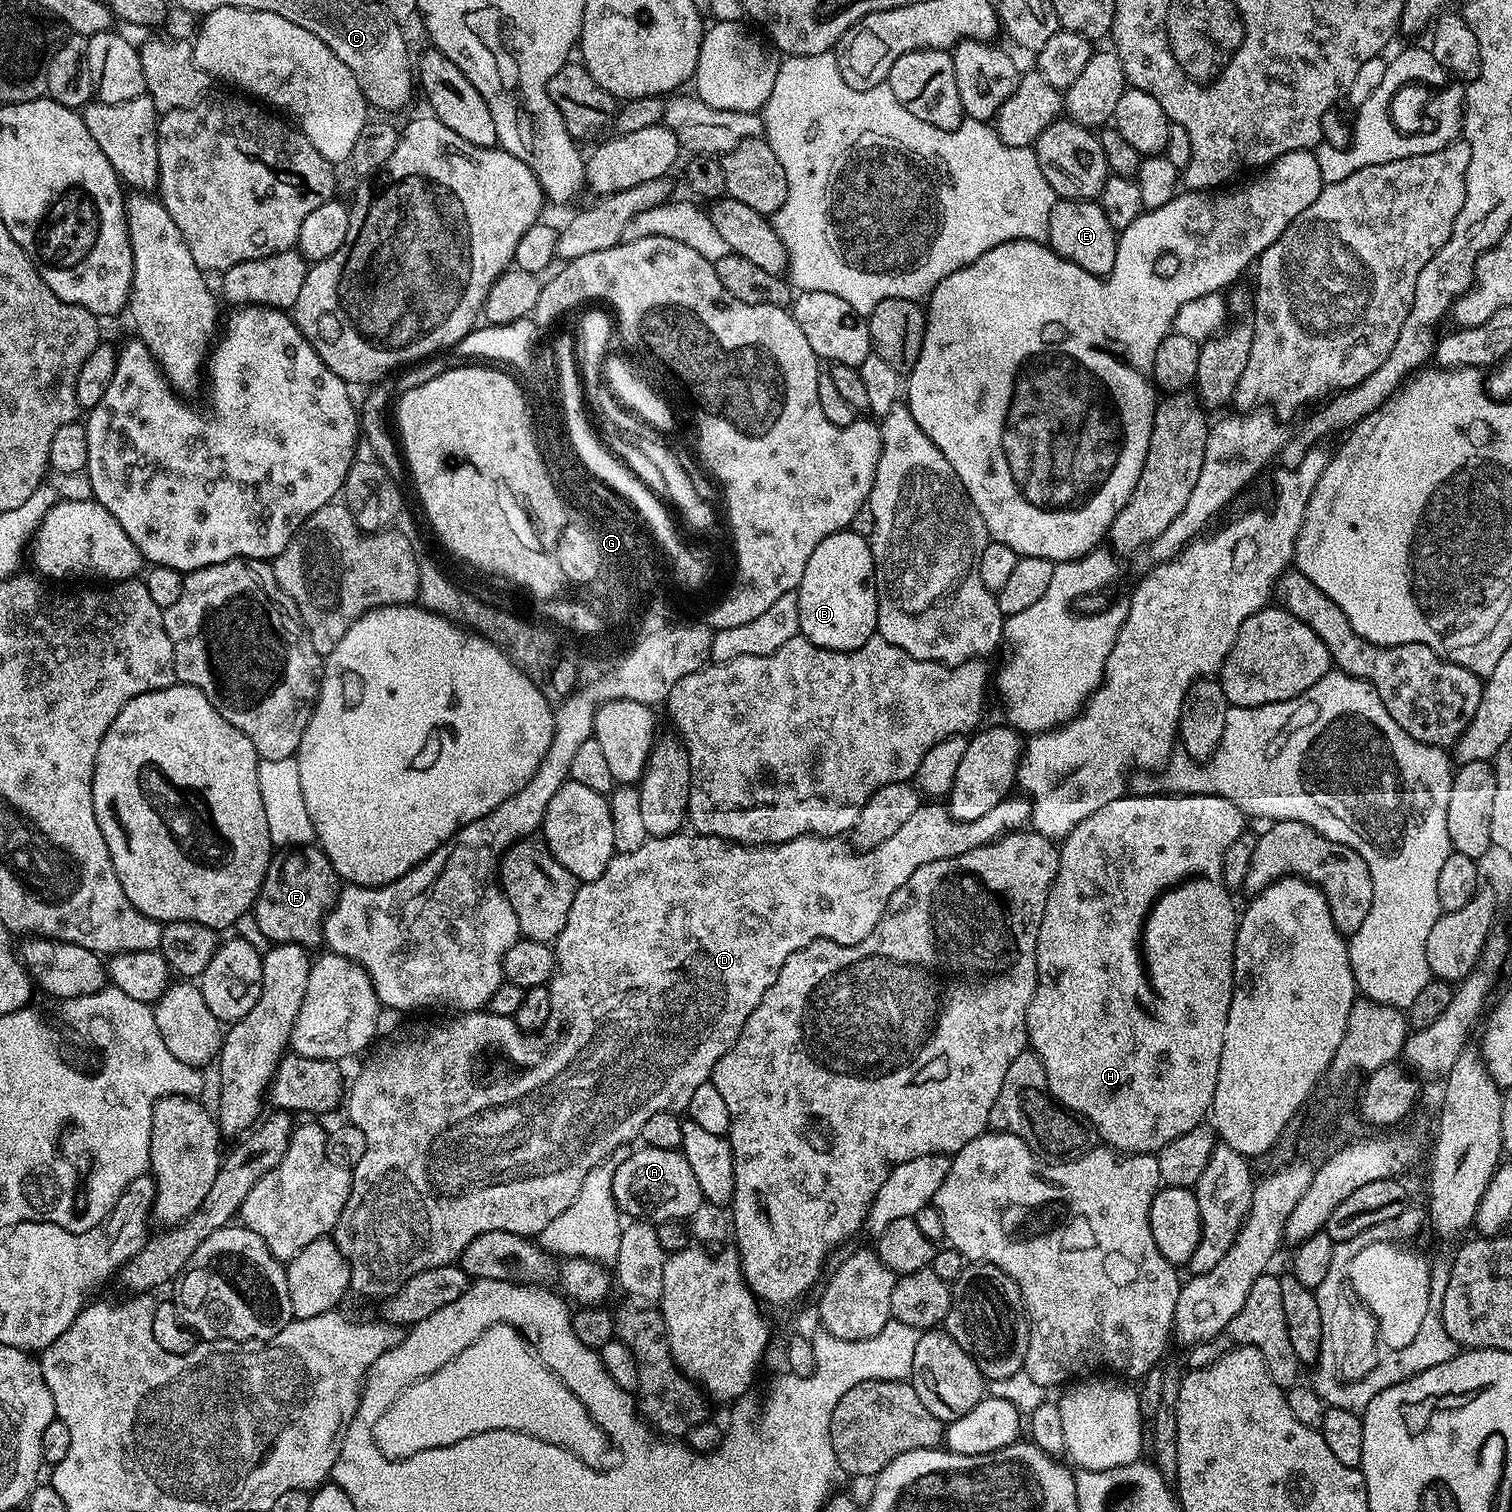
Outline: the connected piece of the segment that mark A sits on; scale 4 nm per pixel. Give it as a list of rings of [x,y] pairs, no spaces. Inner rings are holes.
[[[640,1146],[637,1152],[629,1151],[627,1158],[616,1164],[614,1196],[621,1213],[629,1212],[632,1218],[651,1217],[656,1222],[687,1221],[706,1202],[683,1152],[647,1146]]]

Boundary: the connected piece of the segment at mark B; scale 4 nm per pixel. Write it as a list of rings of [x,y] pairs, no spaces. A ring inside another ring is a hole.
[[[835,532],[810,554],[802,582],[800,598],[800,632],[811,644],[835,652],[852,652],[877,635],[878,598],[872,545],[857,532]]]

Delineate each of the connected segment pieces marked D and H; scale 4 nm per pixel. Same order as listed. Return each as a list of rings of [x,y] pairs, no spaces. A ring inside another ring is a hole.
[[[1012,794],[1009,795],[1008,799],[998,802],[998,806],[994,806],[994,810],[990,810],[990,814],[982,814],[982,818],[976,818],[974,822],[962,822],[961,820],[956,820],[950,815],[950,813],[948,813],[948,809],[943,803],[921,803],[920,809],[917,810],[916,813],[908,819],[908,821],[906,821],[906,826],[902,826],[902,830],[895,832],[891,838],[886,838],[886,842],[882,842],[882,846],[874,846],[873,848],[867,850],[857,851],[857,849],[853,848],[851,843],[844,838],[829,838],[827,836],[814,836],[811,834],[807,836],[799,836],[798,839],[791,840],[786,844],[749,846],[746,844],[729,843],[729,841],[722,840],[717,836],[702,836],[699,834],[691,834],[692,836],[687,836],[687,831],[681,830],[677,832],[675,836],[657,836],[655,838],[650,838],[642,846],[638,846],[638,850],[634,850],[630,854],[622,854],[621,852],[617,852],[616,855],[613,856],[612,861],[606,866],[604,873],[601,874],[597,880],[589,880],[581,883],[579,887],[577,887],[576,893],[574,894],[574,902],[570,906],[570,914],[566,918],[566,926],[563,930],[561,930],[560,935],[557,936],[554,941],[554,955],[556,957],[558,971],[555,973],[554,979],[551,981],[550,991],[553,997],[561,997],[566,1002],[566,1009],[569,1010],[571,1019],[571,1029],[568,1031],[567,1039],[564,1039],[563,1044],[560,1044],[559,1051],[551,1055],[546,1064],[541,1064],[540,1068],[535,1072],[528,1072],[527,1075],[520,1076],[519,1079],[513,1080],[512,1083],[509,1083],[509,1079],[505,1078],[503,1075],[497,1078],[497,1080],[493,1080],[493,1078],[489,1079],[487,1075],[483,1076],[482,1088],[480,1088],[482,1098],[450,1098],[448,1088],[452,1088],[452,1080],[448,1082],[444,1076],[448,1076],[448,1072],[452,1070],[452,1066],[479,1066],[482,1061],[478,1058],[474,1058],[474,1055],[477,1051],[481,1050],[484,1045],[489,1045],[490,1042],[496,1042],[503,1036],[512,1038],[517,1035],[518,1029],[513,1017],[499,1016],[493,1012],[481,1010],[479,1012],[466,1012],[457,1015],[457,1020],[448,1020],[445,1024],[438,1025],[433,1032],[428,1032],[425,1036],[418,1037],[417,1040],[402,1041],[401,1044],[389,1054],[389,1056],[384,1056],[381,1060],[370,1061],[369,1064],[357,1074],[356,1081],[354,1081],[353,1084],[351,1081],[350,1087],[346,1092],[346,1108],[348,1104],[347,1119],[354,1126],[358,1126],[358,1130],[362,1130],[362,1134],[366,1134],[366,1154],[362,1154],[362,1158],[358,1163],[356,1163],[356,1167],[351,1169],[352,1193],[348,1199],[348,1207],[342,1210],[340,1220],[336,1223],[334,1229],[334,1239],[336,1245],[338,1246],[338,1250],[342,1250],[342,1254],[346,1259],[348,1259],[348,1265],[350,1266],[350,1278],[352,1279],[350,1285],[351,1291],[353,1293],[361,1292],[364,1296],[380,1296],[379,1298],[393,1296],[397,1291],[399,1291],[403,1284],[407,1282],[408,1279],[414,1278],[416,1274],[421,1274],[426,1270],[434,1270],[435,1267],[446,1267],[448,1264],[456,1264],[457,1261],[459,1261],[462,1250],[466,1250],[466,1246],[470,1246],[470,1242],[474,1238],[478,1238],[478,1234],[482,1234],[483,1232],[489,1232],[490,1230],[502,1230],[503,1232],[513,1232],[519,1236],[526,1236],[529,1238],[535,1237],[538,1233],[540,1233],[540,1231],[542,1231],[543,1228],[550,1226],[550,1222],[554,1222],[554,1218],[558,1218],[558,1214],[562,1214],[562,1210],[566,1210],[570,1207],[570,1205],[574,1202],[574,1198],[578,1194],[578,1190],[582,1190],[582,1182],[586,1182],[586,1174],[590,1174],[590,1170],[594,1170],[600,1164],[605,1163],[605,1161],[609,1158],[615,1157],[616,1151],[619,1148],[631,1145],[631,1140],[633,1139],[635,1141],[637,1137],[639,1137],[642,1126],[646,1126],[646,1122],[650,1117],[654,1114],[658,1114],[659,1112],[675,1112],[680,1114],[687,1109],[688,1103],[690,1102],[690,1097],[694,1094],[694,1090],[698,1090],[698,1086],[702,1086],[703,1084],[711,1081],[714,1066],[718,1066],[718,1062],[722,1058],[722,1054],[726,1054],[734,1046],[734,1042],[738,1038],[738,1034],[742,1030],[742,1026],[746,1022],[746,1018],[750,1018],[750,1014],[754,1014],[754,1010],[758,1006],[758,1002],[762,1002],[762,998],[766,994],[766,990],[770,990],[770,986],[774,986],[774,982],[778,978],[778,974],[782,970],[782,966],[786,962],[786,958],[790,958],[790,954],[794,954],[798,950],[802,950],[806,946],[810,946],[810,942],[814,942],[815,940],[833,940],[842,946],[854,946],[858,942],[862,942],[870,934],[870,930],[874,930],[874,926],[878,926],[878,922],[882,918],[882,914],[886,910],[886,906],[890,902],[890,898],[894,894],[894,890],[898,890],[898,886],[905,884],[910,878],[910,874],[914,874],[914,870],[918,870],[920,866],[926,866],[930,862],[938,862],[942,858],[958,858],[958,854],[966,854],[970,850],[991,844],[992,841],[998,840],[1001,836],[1006,836],[1010,832],[1023,829],[1025,825],[1029,823],[1031,815],[1031,803],[1029,803],[1023,795]],[[580,936],[602,936],[602,938],[606,938],[606,942],[604,942],[604,944],[612,944],[612,942],[616,942],[616,938],[618,938],[618,942],[620,942],[620,936],[622,936],[622,938],[624,938],[624,958],[626,958],[626,966],[632,970],[632,972],[630,972],[630,976],[640,976],[640,978],[646,982],[646,988],[644,988],[644,990],[646,990],[646,994],[640,994],[640,990],[638,990],[638,992],[632,992],[632,990],[628,990],[628,988],[626,988],[624,992],[622,992],[622,990],[620,990],[620,992],[614,992],[612,988],[610,988],[610,990],[608,990],[608,988],[604,988],[606,992],[602,992],[602,990],[598,990],[598,992],[596,992],[596,988],[588,988],[588,990],[584,988],[584,990],[580,992],[580,950],[586,950],[586,948],[580,948],[580,946],[588,946],[586,942],[580,942]],[[582,996],[584,996],[584,1000],[588,1002],[588,1006],[586,1006],[584,1014],[586,1014],[586,1016],[590,1016],[590,1018],[588,1018],[588,1020],[590,1020],[590,1030],[592,1030],[590,1034],[580,1034],[580,1000],[582,1000]],[[630,1026],[632,1026],[632,1030],[636,1030],[636,1036],[634,1036],[634,1034],[630,1034],[630,1038],[632,1038],[632,1042],[634,1042],[634,1044],[632,1044],[632,1046],[616,1046],[616,1032],[626,1032],[626,1030],[630,1030]],[[582,1096],[584,1096],[584,1116],[580,1116],[580,1100],[582,1100]]]
[[[1125,794],[1119,796],[1114,802],[1106,802],[1106,806],[1102,806],[1102,810],[1094,810],[1094,814],[1090,814],[1090,818],[1082,818],[1082,822],[1078,822],[1078,826],[1074,826],[1074,830],[1070,830],[1070,834],[1064,837],[1062,843],[1059,845],[1060,861],[1058,862],[1058,874],[1052,879],[1050,894],[1046,898],[1046,914],[1042,914],[1042,926],[1038,930],[1038,946],[1036,947],[1036,989],[1034,990],[1034,998],[1028,1007],[1028,1043],[1031,1051],[1036,1053],[1037,1058],[1042,1062],[1042,1066],[1046,1070],[1046,1082],[1050,1086],[1053,1098],[1064,1105],[1069,1112],[1087,1121],[1094,1129],[1095,1135],[1099,1137],[1099,1139],[1101,1136],[1101,1138],[1104,1139],[1101,1141],[1103,1141],[1107,1147],[1120,1154],[1155,1154],[1159,1152],[1161,1148],[1166,1147],[1170,1142],[1174,1142],[1174,1138],[1178,1138],[1178,1134],[1186,1134],[1186,1130],[1194,1130],[1194,1126],[1205,1123],[1206,1117],[1209,1115],[1212,1107],[1214,1086],[1218,1082],[1218,1066],[1222,1058],[1222,1042],[1226,1034],[1226,1018],[1230,1014],[1230,1002],[1232,1001],[1232,963],[1234,962],[1234,942],[1236,941],[1238,908],[1232,905],[1232,900],[1228,897],[1228,895],[1230,895],[1229,889],[1225,886],[1206,886],[1206,892],[1208,892],[1208,914],[1202,916],[1202,926],[1200,926],[1200,930],[1192,930],[1192,928],[1198,928],[1198,926],[1188,926],[1190,930],[1178,932],[1178,926],[1172,924],[1172,926],[1170,926],[1170,932],[1166,932],[1162,926],[1158,928],[1162,934],[1170,934],[1170,936],[1078,936],[1078,932],[1088,930],[1088,910],[1090,910],[1090,908],[1096,908],[1096,906],[1092,906],[1092,904],[1096,902],[1096,898],[1092,898],[1092,896],[1096,896],[1096,892],[1104,892],[1104,884],[1116,884],[1118,876],[1120,876],[1124,870],[1130,870],[1130,866],[1140,864],[1140,860],[1146,860],[1146,864],[1148,864],[1148,862],[1152,862],[1152,864],[1174,864],[1174,868],[1182,868],[1184,872],[1188,872],[1188,882],[1190,882],[1190,884],[1188,884],[1188,890],[1182,890],[1182,892],[1200,892],[1200,890],[1198,890],[1200,884],[1194,880],[1194,874],[1202,874],[1202,878],[1206,878],[1206,876],[1223,876],[1222,862],[1226,848],[1233,845],[1234,840],[1246,831],[1246,824],[1244,824],[1246,823],[1246,817],[1244,813],[1240,811],[1238,806],[1234,806],[1234,802],[1230,802],[1221,796],[1152,795],[1153,794]]]

